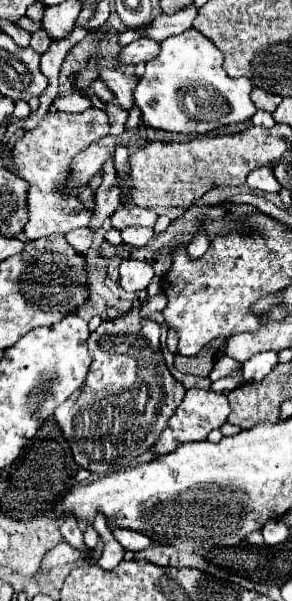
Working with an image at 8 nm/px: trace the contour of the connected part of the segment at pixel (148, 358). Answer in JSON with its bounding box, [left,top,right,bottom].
[54,308,186,472]

